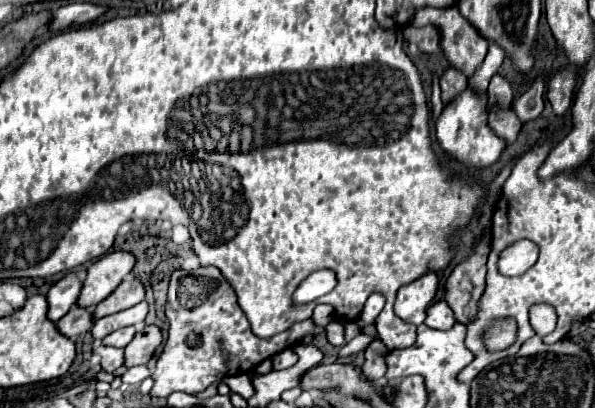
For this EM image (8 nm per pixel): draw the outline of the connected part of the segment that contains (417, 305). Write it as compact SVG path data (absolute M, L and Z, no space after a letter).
M426 272L414 282L402 286L396 296L396 316L408 324L422 324L426 318L426 308L434 300L438 290L438 278L434 272Z

